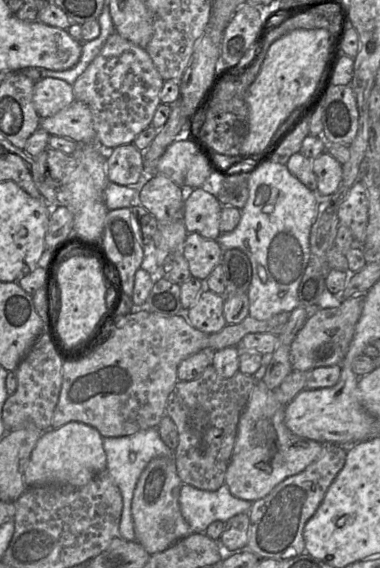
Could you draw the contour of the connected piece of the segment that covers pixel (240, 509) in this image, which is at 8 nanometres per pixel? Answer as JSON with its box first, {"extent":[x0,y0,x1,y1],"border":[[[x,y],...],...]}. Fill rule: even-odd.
{"extent":[179,483,252,533],"border":[[[185,483],[179,494],[181,514],[193,533],[205,533],[212,522],[226,523],[237,514],[248,513],[252,503],[233,496],[225,483],[216,491],[198,489]]]}

